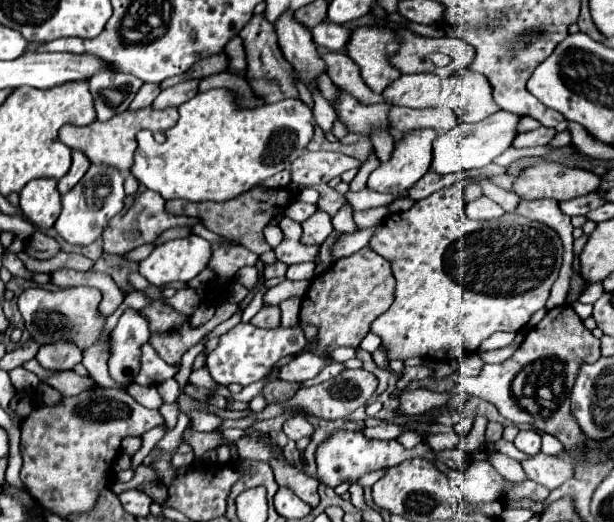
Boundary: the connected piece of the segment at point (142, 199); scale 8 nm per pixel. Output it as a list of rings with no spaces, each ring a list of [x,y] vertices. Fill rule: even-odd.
[[[141,187],[137,191],[135,201],[133,201],[133,205],[129,209],[127,209],[127,197],[125,197],[123,211],[119,215],[115,215],[115,219],[111,219],[109,227],[103,231],[103,249],[107,253],[121,253],[123,255],[123,253],[129,253],[131,249],[139,247],[139,245],[153,243],[165,229],[186,227],[202,222],[199,217],[175,217],[175,215],[167,215],[163,205],[165,205],[165,199],[157,191],[151,191],[147,187]]]

